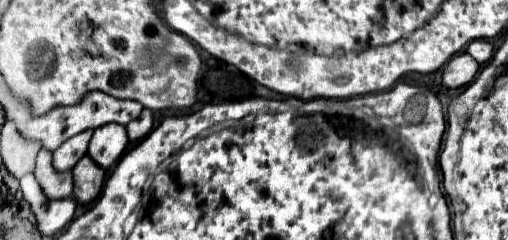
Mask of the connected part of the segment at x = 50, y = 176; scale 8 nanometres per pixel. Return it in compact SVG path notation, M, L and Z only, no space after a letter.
M42 148L38 152L34 176L40 182L40 186L48 198L66 198L72 194L72 188L74 188L72 172L70 170L66 170L66 172L54 170L52 152L46 152L46 148Z

